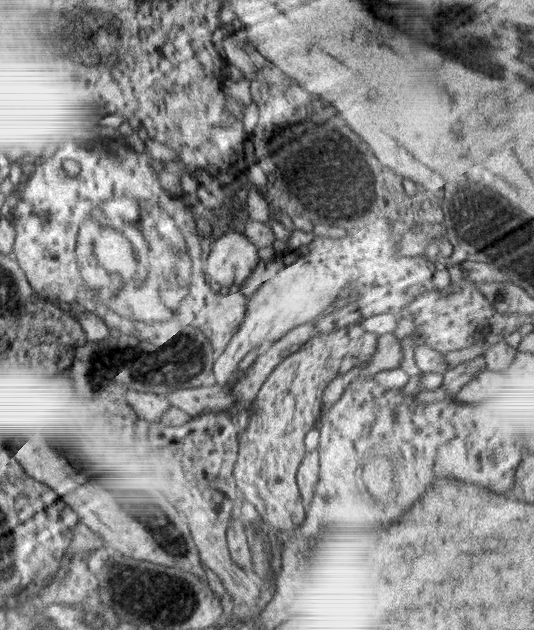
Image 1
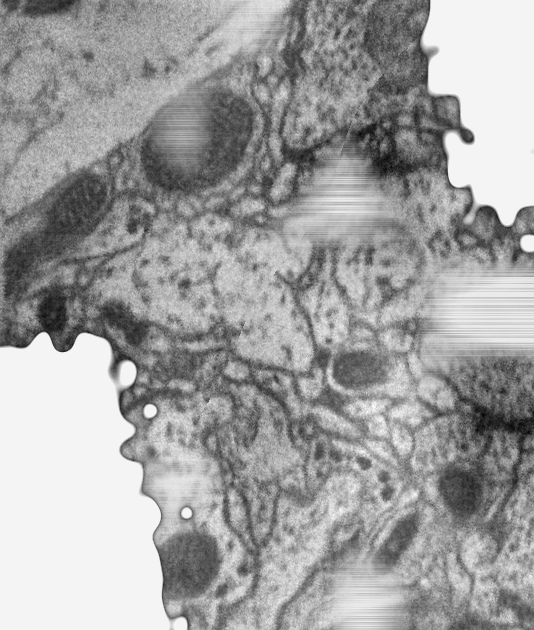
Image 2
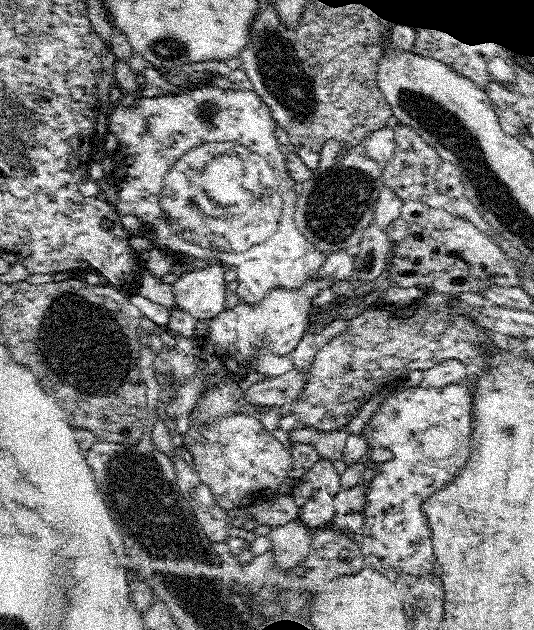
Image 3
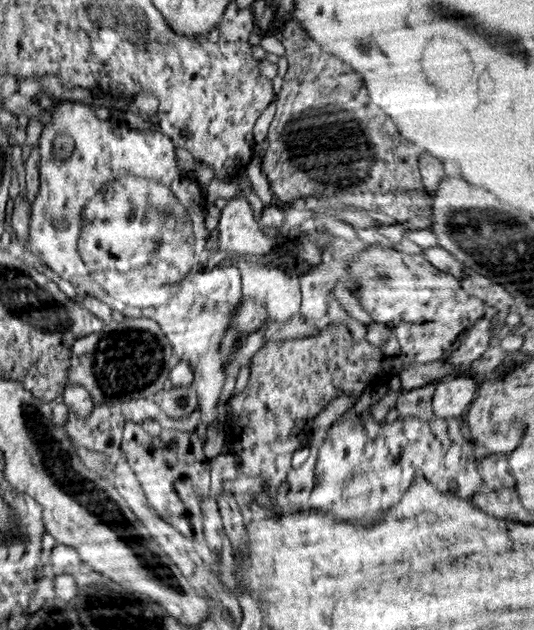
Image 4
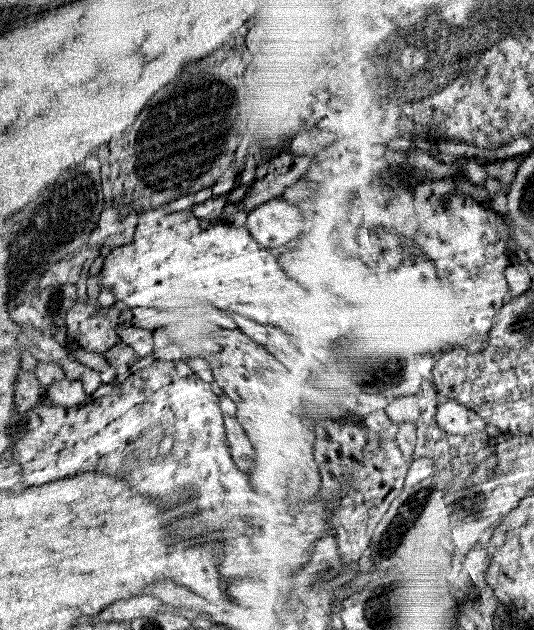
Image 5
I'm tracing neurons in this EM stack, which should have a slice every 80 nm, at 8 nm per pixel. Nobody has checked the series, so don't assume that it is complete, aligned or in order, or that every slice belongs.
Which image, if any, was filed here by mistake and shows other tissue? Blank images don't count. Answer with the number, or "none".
none

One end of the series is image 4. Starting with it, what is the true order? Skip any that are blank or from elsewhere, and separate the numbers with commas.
4, 3, 1, 5, 2

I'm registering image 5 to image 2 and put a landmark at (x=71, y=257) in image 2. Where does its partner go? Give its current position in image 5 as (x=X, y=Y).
(x=68, y=258)

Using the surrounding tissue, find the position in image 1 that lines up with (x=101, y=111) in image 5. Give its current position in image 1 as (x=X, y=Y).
(x=411, y=153)

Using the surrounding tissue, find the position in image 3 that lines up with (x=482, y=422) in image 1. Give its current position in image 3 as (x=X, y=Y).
(x=381, y=541)

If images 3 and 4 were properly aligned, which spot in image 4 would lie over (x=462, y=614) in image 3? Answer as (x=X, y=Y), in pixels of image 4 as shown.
(x=526, y=544)

